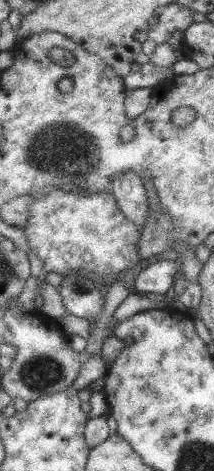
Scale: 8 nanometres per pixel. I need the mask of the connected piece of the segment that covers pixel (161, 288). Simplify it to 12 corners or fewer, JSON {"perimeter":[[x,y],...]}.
{"perimeter":[[152,259],[133,277],[132,293],[166,293],[178,261]]}

